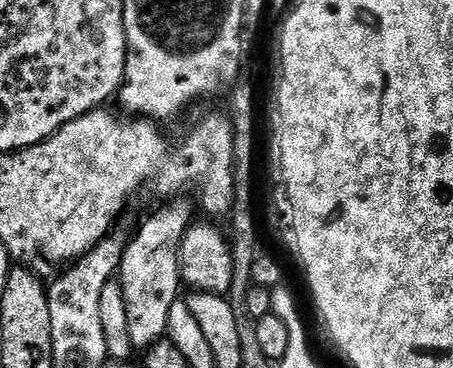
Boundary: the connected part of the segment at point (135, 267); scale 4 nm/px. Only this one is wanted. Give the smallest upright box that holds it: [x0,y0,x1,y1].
[118,195,195,349]

